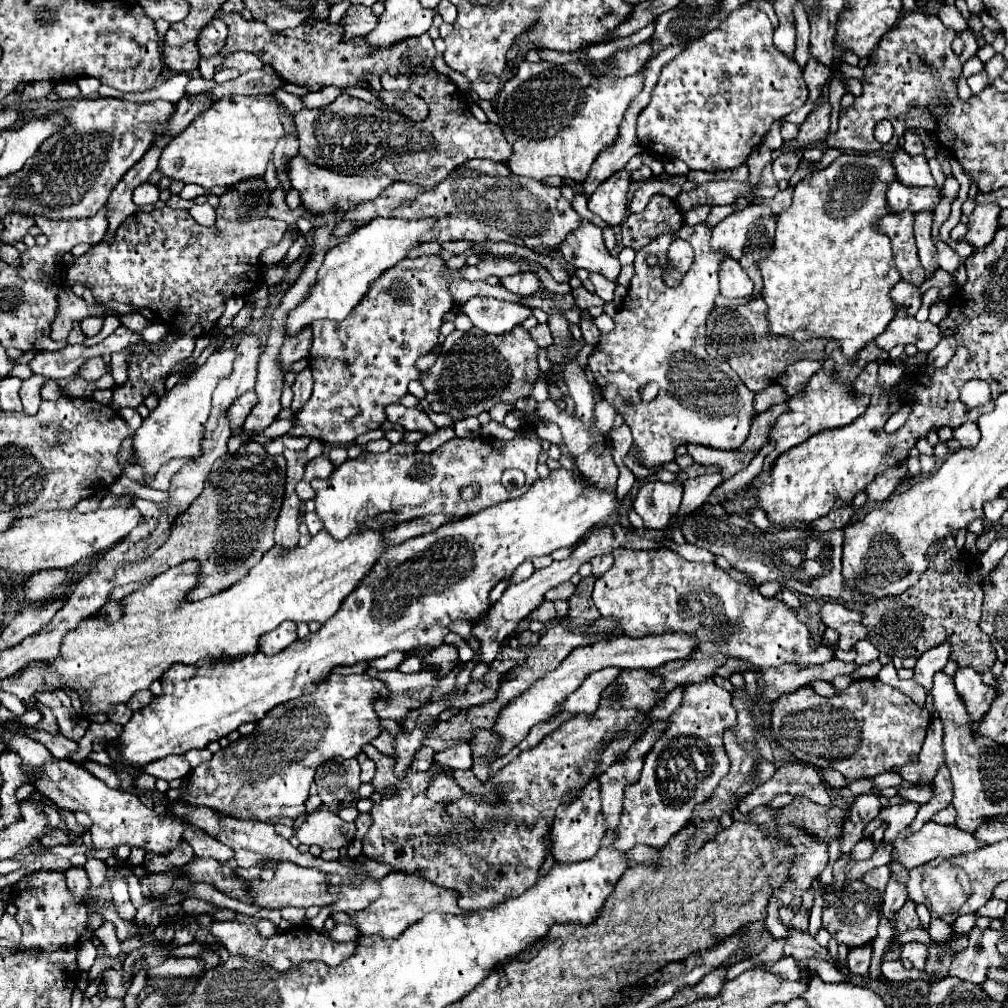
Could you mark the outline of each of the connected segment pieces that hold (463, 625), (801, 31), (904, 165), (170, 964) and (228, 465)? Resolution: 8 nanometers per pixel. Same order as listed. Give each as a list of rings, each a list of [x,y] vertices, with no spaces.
[[[457,621],[457,623],[451,623],[449,625],[451,627],[451,631],[453,633],[457,633],[457,635],[461,635],[465,641],[473,641],[473,637],[471,637],[471,629],[473,629],[473,623],[471,621]]]
[[[801,1],[795,3],[793,13],[795,13],[795,23],[797,23],[797,47],[795,47],[793,59],[797,61],[799,67],[805,67],[809,61],[809,19]]]
[[[901,149],[901,151],[895,151],[895,155],[891,157],[891,163],[897,169],[897,181],[901,181],[905,185],[917,185],[917,187],[923,187],[923,185],[933,187],[935,185],[935,179],[929,171],[925,155],[909,157]]]
[[[182,957],[182,958],[168,958],[160,966],[153,967],[147,978],[153,978],[156,976],[161,977],[192,977],[197,976],[204,969],[204,963],[202,960],[193,957]]]
[[[249,441],[241,445],[235,455],[223,455],[213,465],[205,479],[203,493],[191,503],[191,507],[177,519],[169,539],[153,551],[141,563],[129,563],[129,567],[117,567],[115,583],[127,585],[135,581],[151,581],[159,573],[177,567],[185,561],[199,563],[197,585],[189,591],[189,601],[215,595],[239,583],[253,565],[261,561],[261,555],[269,551],[273,543],[273,527],[277,511],[281,511],[281,499],[285,493],[285,459],[269,455],[263,445]]]

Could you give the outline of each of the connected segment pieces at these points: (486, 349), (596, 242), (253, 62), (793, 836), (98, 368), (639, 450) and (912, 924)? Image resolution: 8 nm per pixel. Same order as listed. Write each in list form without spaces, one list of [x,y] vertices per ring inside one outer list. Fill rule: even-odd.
[[[521,325],[505,335],[489,335],[477,327],[453,331],[447,335],[437,363],[423,375],[421,383],[427,389],[425,401],[435,413],[447,413],[453,419],[477,417],[499,401],[515,403],[517,399],[529,397],[531,387],[537,381],[537,353],[537,343]]]
[[[583,221],[579,229],[571,231],[561,243],[561,253],[565,261],[573,267],[583,267],[589,273],[601,273],[609,281],[617,281],[621,263],[613,257],[601,237],[601,229],[589,221]]]
[[[239,51],[239,53],[231,53],[225,57],[225,67],[235,67],[241,73],[245,73],[249,69],[263,69],[263,63],[261,63],[261,59],[257,59],[257,55]]]
[[[789,825],[789,827],[781,827],[781,839],[789,839],[789,843],[793,843],[795,847],[795,857],[793,857],[793,869],[789,869],[789,879],[777,887],[777,891],[773,891],[773,899],[769,899],[769,905],[767,905],[767,917],[765,917],[765,929],[775,937],[775,939],[785,939],[789,929],[785,925],[781,925],[779,921],[779,909],[781,907],[789,907],[793,903],[793,899],[801,897],[801,893],[805,889],[811,887],[811,883],[821,875],[821,871],[827,867],[829,863],[829,855],[827,855],[827,845],[825,843],[819,843],[817,837],[813,835],[807,835],[803,829],[795,827],[795,825]]]
[[[101,357],[85,361],[85,365],[81,365],[81,369],[77,371],[77,375],[81,375],[85,381],[97,381],[103,373],[105,373],[105,363]]]
[[[705,223],[689,227],[683,225],[677,235],[661,235],[655,241],[651,241],[647,247],[637,251],[635,257],[635,275],[629,285],[629,293],[623,301],[623,307],[615,313],[615,329],[611,333],[601,333],[599,343],[589,355],[589,369],[601,389],[601,395],[607,403],[615,407],[619,415],[623,415],[625,423],[633,431],[633,451],[635,459],[643,467],[659,467],[667,461],[675,459],[675,451],[681,445],[699,443],[713,449],[739,449],[747,435],[751,421],[755,417],[753,411],[753,393],[743,385],[739,375],[721,361],[715,361],[705,351],[705,321],[711,309],[715,307],[715,297],[719,295],[719,263],[725,259],[723,253],[715,253],[709,247],[711,229],[705,227]],[[673,239],[685,239],[691,243],[695,251],[695,259],[691,269],[685,273],[679,287],[667,287],[661,279],[661,273],[665,267],[669,267],[665,255]],[[647,255],[657,255],[657,265],[647,265]],[[647,383],[659,383],[659,395],[653,401],[641,399],[641,389]],[[625,399],[633,401],[633,407],[625,403]]]
[[[907,899],[905,905],[895,915],[895,929],[899,933],[905,933],[909,929],[917,929],[919,925],[921,925],[921,921],[919,921],[919,917],[915,913],[915,903],[911,899]]]

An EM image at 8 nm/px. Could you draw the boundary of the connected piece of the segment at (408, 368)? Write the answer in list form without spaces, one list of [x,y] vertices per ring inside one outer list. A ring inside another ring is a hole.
[[[419,257],[405,259],[405,263],[397,263],[389,271],[385,271],[377,283],[373,283],[363,297],[363,301],[349,313],[345,321],[317,321],[311,325],[313,329],[313,345],[309,353],[309,369],[315,379],[313,395],[303,405],[301,413],[295,415],[295,427],[287,433],[291,437],[311,437],[325,443],[349,445],[359,435],[379,429],[385,421],[385,407],[389,403],[397,403],[403,395],[407,395],[407,383],[413,379],[421,379],[421,371],[415,369],[415,361],[429,353],[437,345],[439,327],[443,325],[443,315],[451,311],[455,299],[449,293],[449,283],[461,279],[459,269],[447,271],[443,259]]]

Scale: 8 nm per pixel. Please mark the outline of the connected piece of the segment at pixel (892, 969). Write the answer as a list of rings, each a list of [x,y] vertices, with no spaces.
[[[899,960],[884,961],[881,966],[882,974],[890,982],[898,983],[909,979],[926,979],[924,971],[916,968],[906,969]]]

